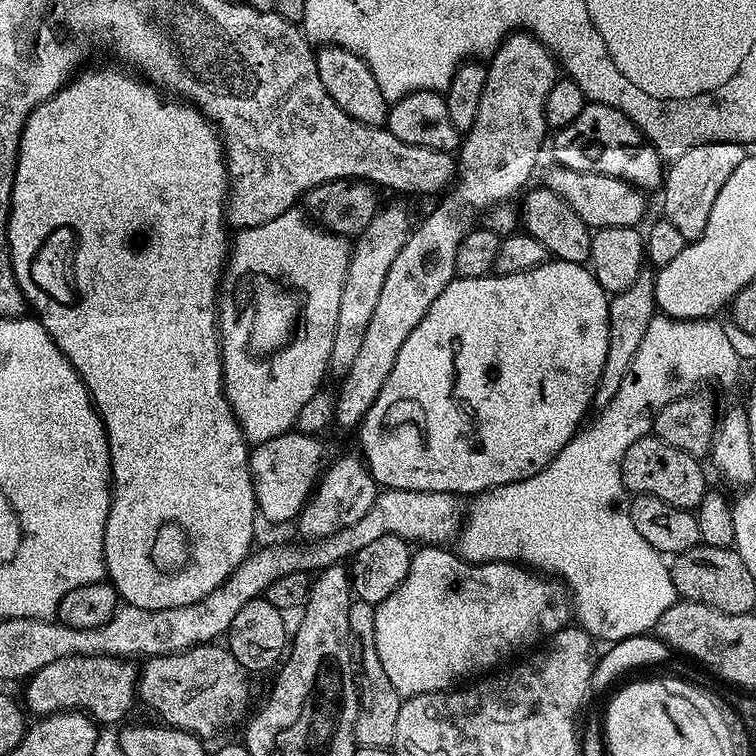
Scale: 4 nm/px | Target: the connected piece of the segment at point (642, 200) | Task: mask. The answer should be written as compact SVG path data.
M553 163L552 169L545 174L542 180L543 187L549 188L582 222L586 222L589 228L609 228L610 226L626 226L635 228L641 222L644 211L648 208L648 200L643 191L631 184L628 180L623 180L617 176L607 176L606 174L594 174L593 172L583 172L582 170L570 170L566 166Z

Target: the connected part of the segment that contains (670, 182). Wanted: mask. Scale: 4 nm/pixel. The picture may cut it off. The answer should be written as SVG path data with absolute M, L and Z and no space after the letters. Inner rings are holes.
M710 142L702 146L694 146L667 165L664 173L662 193L664 192L663 219L674 224L686 242L696 240L706 230L706 222L710 222L710 210L722 186L734 174L734 169L744 161L745 145L734 142Z

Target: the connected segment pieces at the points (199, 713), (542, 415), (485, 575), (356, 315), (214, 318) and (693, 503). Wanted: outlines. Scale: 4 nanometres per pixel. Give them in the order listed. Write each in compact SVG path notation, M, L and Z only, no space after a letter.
M216 642L199 644L166 656L147 657L138 676L138 700L156 715L153 717L159 723L209 738L245 719L249 711L248 680L249 673L227 647Z
M549 258L543 264L518 274L452 279L446 290L434 298L430 310L426 310L426 318L422 318L422 322L410 330L410 338L402 342L402 350L398 350L398 358L394 358L394 370L390 370L390 378L386 378L386 386L382 386L382 394L374 398L374 406L366 410L364 421L360 423L358 452L377 485L381 489L453 492L461 498L472 498L481 492L489 492L491 488L522 482L538 474L538 470L542 470L570 443L585 423L584 415L588 407L593 407L598 378L602 378L602 366L606 362L609 299L609 293L605 292L585 265L555 258Z
M420 546L415 549L408 579L400 583L400 588L394 590L390 598L386 598L384 603L375 605L376 610L376 649L378 650L378 662L386 670L386 678L394 682L394 690L398 690L401 697L417 696L423 692L442 692L467 681L469 678L479 677L481 674L488 674L497 667L499 660L504 660L507 656L515 657L519 648L531 649L541 642L547 641L555 632L563 630L570 620L570 593L559 579L549 578L527 566L510 564L507 560L490 562L489 564L470 564L467 560L459 558L455 551L444 546Z
M392 204L389 208L381 207L370 218L370 226L355 237L348 253L348 269L346 282L342 286L342 298L338 298L338 326L334 326L334 346L330 354L329 369L337 372L342 378L354 363L354 357L360 353L370 318L376 309L382 286L386 283L386 273L394 258L398 258L398 250L406 246L408 234L414 227L414 220L408 217L408 212L400 204Z
M85 67L29 114L20 135L20 149L12 179L12 201L8 207L8 252L12 255L14 278L27 307L56 343L58 350L62 350L70 366L74 366L90 394L96 413L104 419L112 463L112 505L106 518L104 539L107 579L116 587L117 597L124 604L147 610L170 610L171 607L196 603L228 581L253 551L252 535L256 532L258 521L256 495L248 469L250 445L224 393L218 308L216 312L216 299L222 296L222 281L230 251L230 228L226 223L228 165L224 159L224 142L215 124L209 122L194 105L169 98L139 75L123 67L115 67Z
M649 434L626 450L622 458L622 482L629 493L662 498L662 502L670 502L670 506L696 510L710 488L700 464L703 463L697 457L662 442L655 434Z

